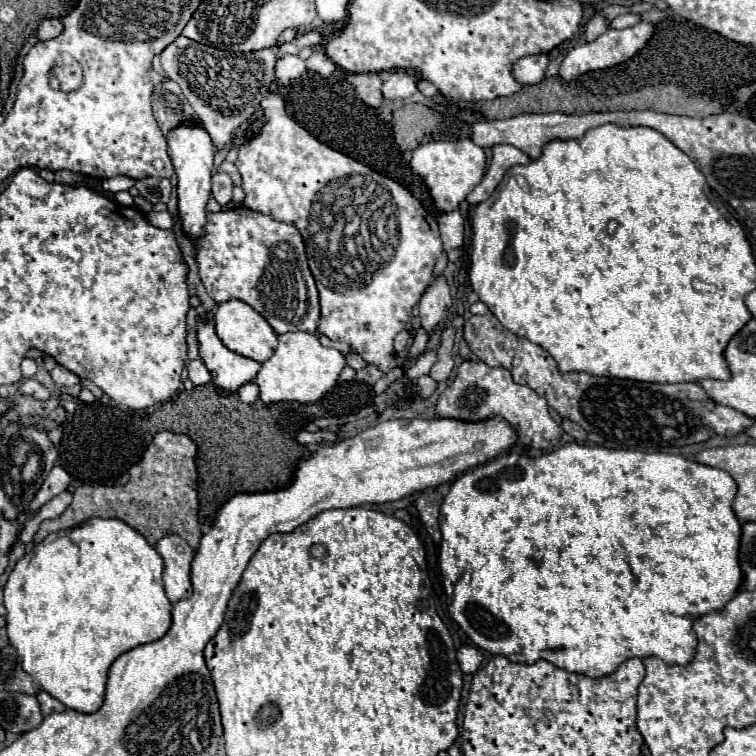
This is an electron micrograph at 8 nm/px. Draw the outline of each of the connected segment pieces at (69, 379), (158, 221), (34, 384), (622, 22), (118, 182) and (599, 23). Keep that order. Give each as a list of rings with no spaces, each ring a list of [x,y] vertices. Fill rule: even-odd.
[[[59,364],[51,370],[51,376],[53,376],[53,380],[55,380],[57,386],[73,386],[73,384],[79,384],[79,378],[73,372],[69,372],[67,368],[59,366]]]
[[[163,210],[163,212],[149,212],[147,220],[153,226],[157,226],[157,228],[173,228],[173,216],[167,210]]]
[[[27,378],[25,382],[21,382],[19,392],[23,392],[23,394],[31,394],[31,396],[35,396],[37,400],[47,400],[47,398],[49,398],[49,390],[43,388],[35,378]]]
[[[623,14],[623,16],[615,18],[615,20],[611,20],[609,22],[609,28],[629,28],[629,26],[633,26],[637,22],[639,22],[639,16],[637,14]]]
[[[113,176],[113,178],[103,180],[103,188],[105,188],[105,190],[109,190],[109,192],[129,190],[133,184],[135,184],[135,180],[133,180],[133,178],[129,178],[129,176]]]
[[[595,14],[595,16],[587,22],[587,26],[585,26],[585,40],[587,40],[587,42],[597,40],[597,36],[601,36],[605,30],[607,30],[605,18],[599,16],[599,14]]]

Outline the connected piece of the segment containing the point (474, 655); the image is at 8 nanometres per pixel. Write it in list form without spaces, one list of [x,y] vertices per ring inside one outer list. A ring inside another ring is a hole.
[[[461,646],[457,650],[457,660],[459,660],[459,666],[465,674],[473,674],[473,672],[479,670],[483,654],[475,646]]]

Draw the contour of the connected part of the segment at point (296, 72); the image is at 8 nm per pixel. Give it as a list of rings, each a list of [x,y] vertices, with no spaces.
[[[287,54],[285,58],[277,60],[275,70],[277,70],[277,84],[289,86],[291,80],[299,78],[305,72],[305,62],[301,58],[297,58],[297,56]]]

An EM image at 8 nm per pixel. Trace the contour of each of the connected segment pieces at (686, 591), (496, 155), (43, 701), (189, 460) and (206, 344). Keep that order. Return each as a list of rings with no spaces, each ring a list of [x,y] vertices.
[[[567,442],[559,450],[537,458],[519,452],[503,454],[489,464],[477,466],[465,476],[457,478],[441,504],[439,567],[443,588],[449,598],[449,610],[455,622],[481,650],[507,656],[513,662],[533,664],[537,660],[547,660],[561,670],[585,674],[589,678],[611,674],[629,658],[643,660],[657,656],[669,666],[685,666],[691,662],[697,646],[697,636],[691,630],[693,620],[709,612],[719,612],[741,586],[741,522],[731,508],[735,492],[737,484],[725,470],[699,464],[679,454],[603,448],[579,442]]]
[[[493,146],[493,158],[491,158],[491,166],[487,170],[487,174],[483,176],[483,180],[473,188],[473,192],[467,196],[467,202],[469,204],[479,204],[483,200],[487,200],[493,190],[499,186],[499,182],[503,180],[505,172],[511,168],[511,166],[517,166],[517,164],[529,164],[531,158],[525,156],[525,152],[521,152],[519,148],[515,146]]]
[[[39,692],[37,694],[37,700],[39,700],[39,704],[41,704],[41,714],[43,716],[49,716],[49,714],[53,714],[53,712],[63,712],[65,710],[65,706],[59,702],[59,700],[55,700],[53,696],[49,696],[47,692]]]
[[[159,432],[145,450],[143,458],[131,466],[131,478],[125,486],[103,486],[103,484],[83,484],[75,490],[75,498],[69,508],[55,520],[43,520],[35,544],[39,544],[47,534],[75,528],[89,518],[117,518],[131,528],[135,528],[145,540],[155,546],[167,534],[177,534],[197,550],[203,536],[199,528],[199,498],[197,498],[197,444],[185,434]]]
[[[199,320],[197,324],[197,338],[199,338],[199,352],[201,360],[209,368],[215,386],[235,392],[247,382],[253,382],[261,364],[245,358],[241,354],[231,352],[215,334],[215,326],[211,320]]]

